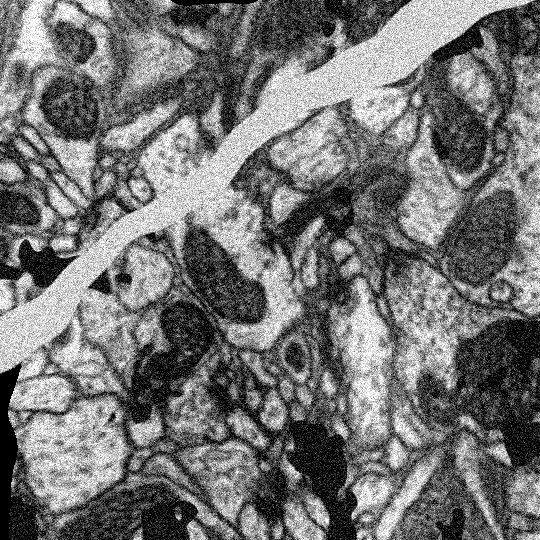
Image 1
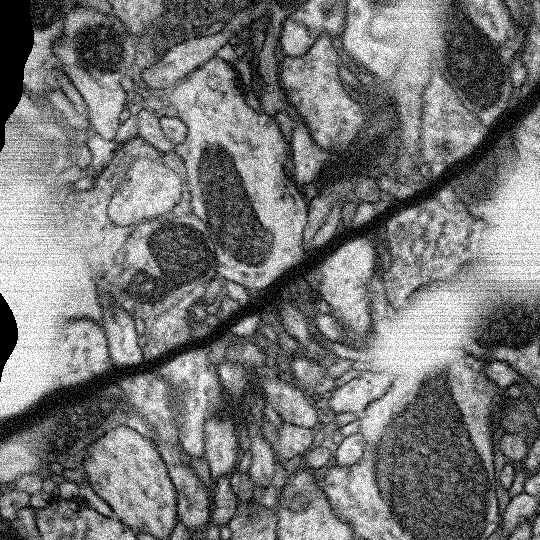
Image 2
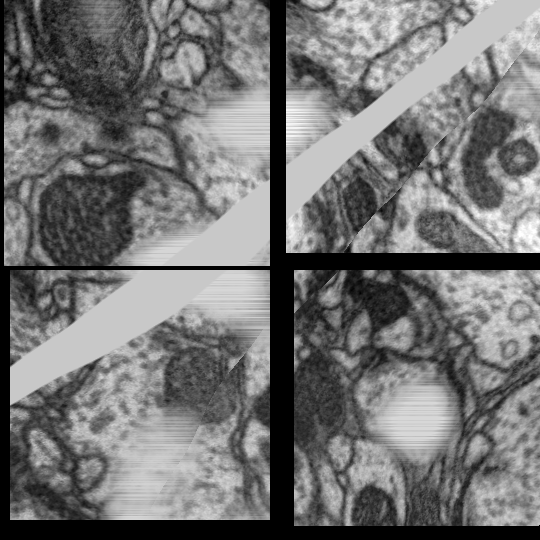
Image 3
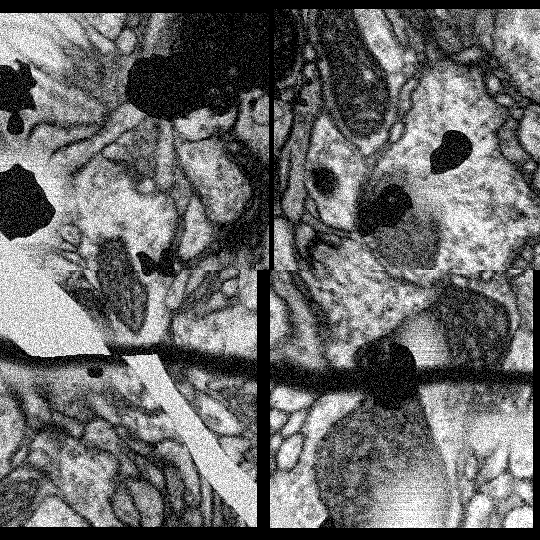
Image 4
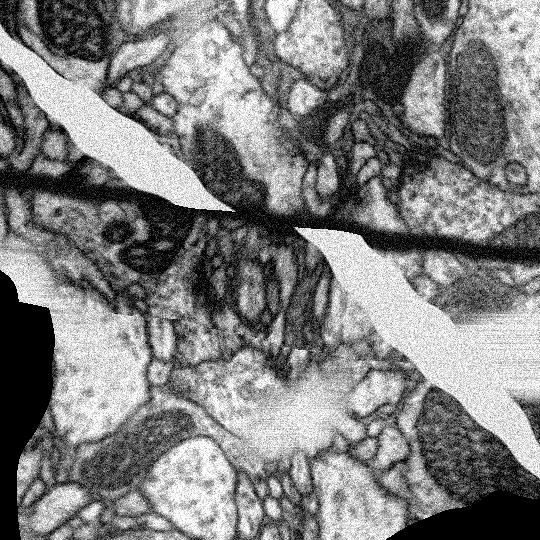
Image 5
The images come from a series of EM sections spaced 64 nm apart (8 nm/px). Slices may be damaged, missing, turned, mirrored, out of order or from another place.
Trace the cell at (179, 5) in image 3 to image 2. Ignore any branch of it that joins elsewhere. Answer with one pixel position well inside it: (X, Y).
(320, 457)

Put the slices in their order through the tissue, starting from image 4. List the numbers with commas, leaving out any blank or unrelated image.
4, 2, 1, 5, 3

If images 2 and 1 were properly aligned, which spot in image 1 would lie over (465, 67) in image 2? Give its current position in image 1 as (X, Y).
(450, 134)

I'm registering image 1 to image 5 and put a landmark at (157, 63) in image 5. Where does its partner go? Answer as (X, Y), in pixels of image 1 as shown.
(136, 151)

